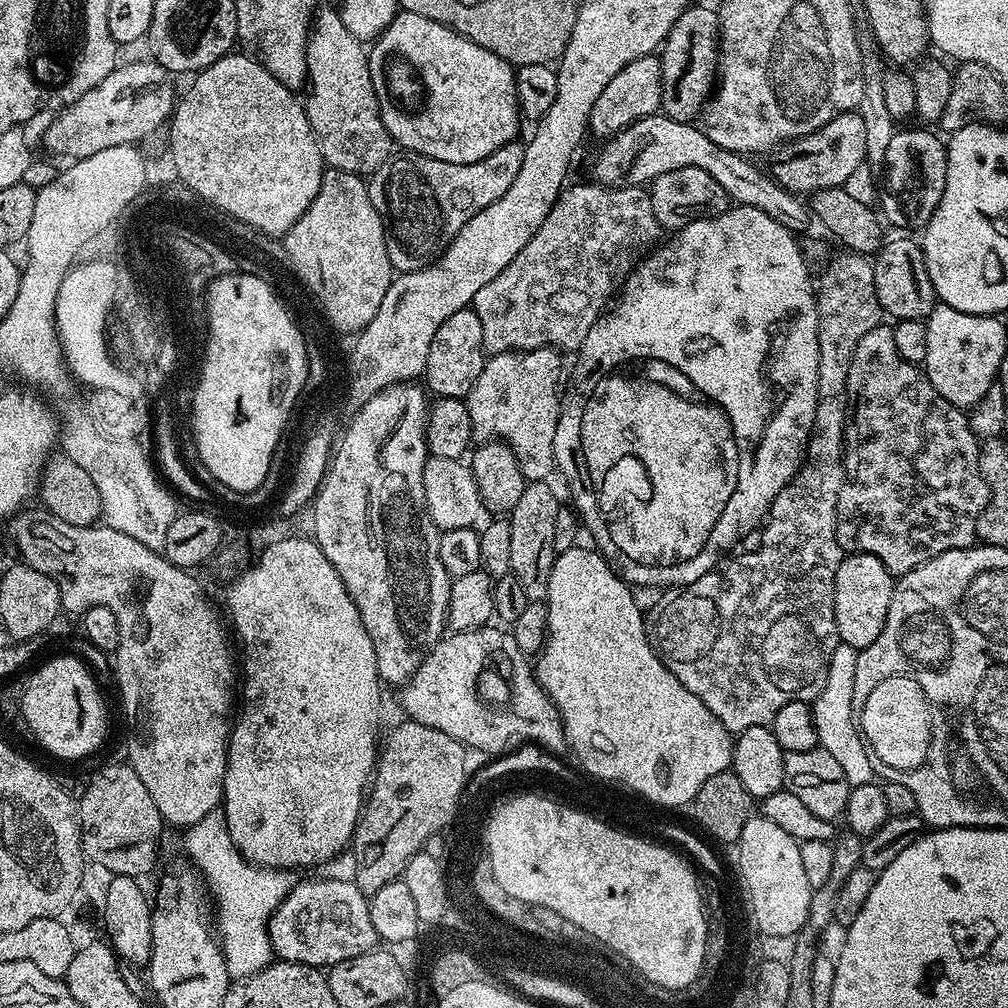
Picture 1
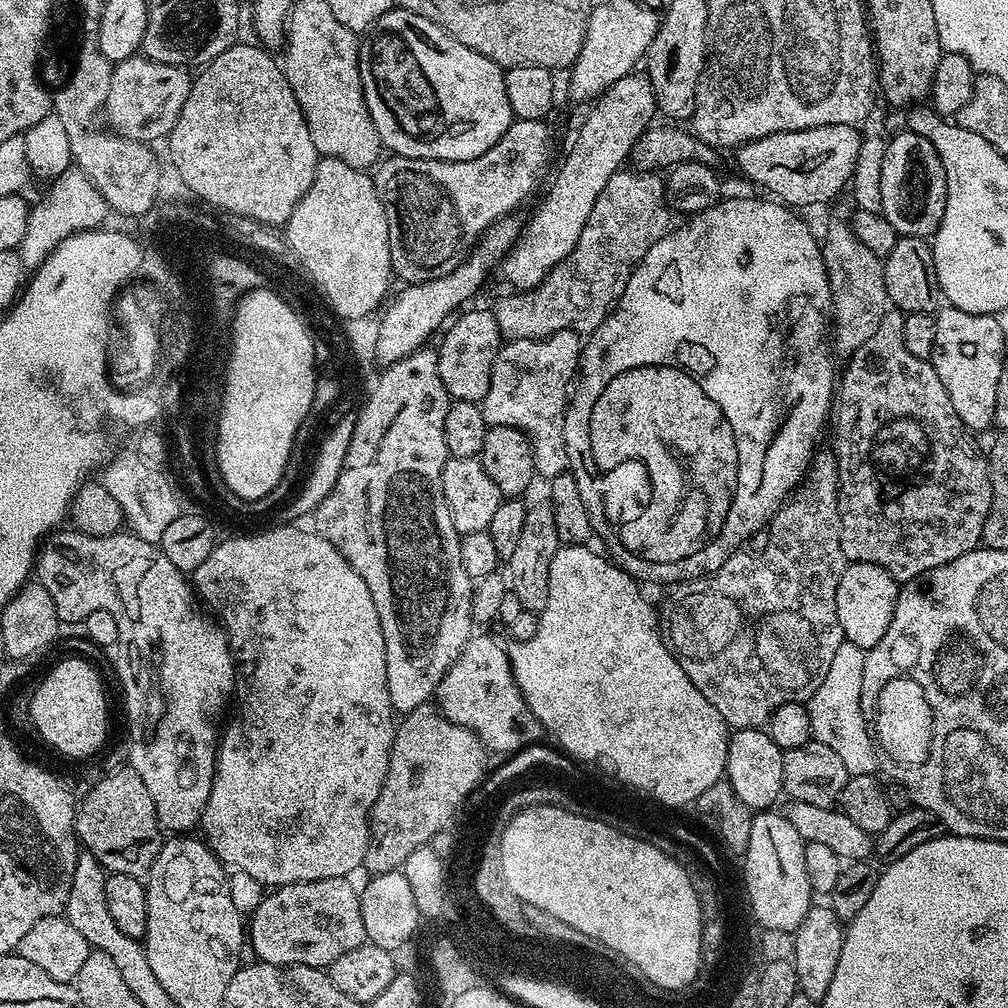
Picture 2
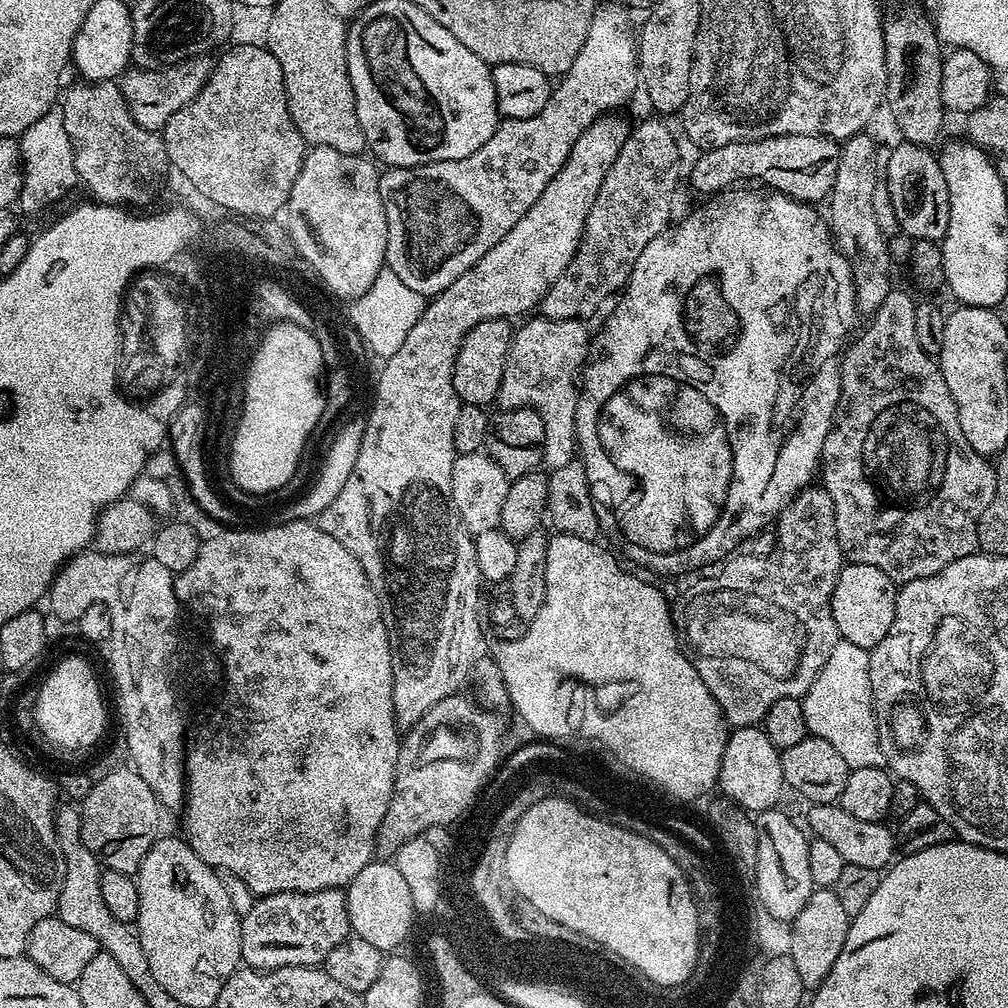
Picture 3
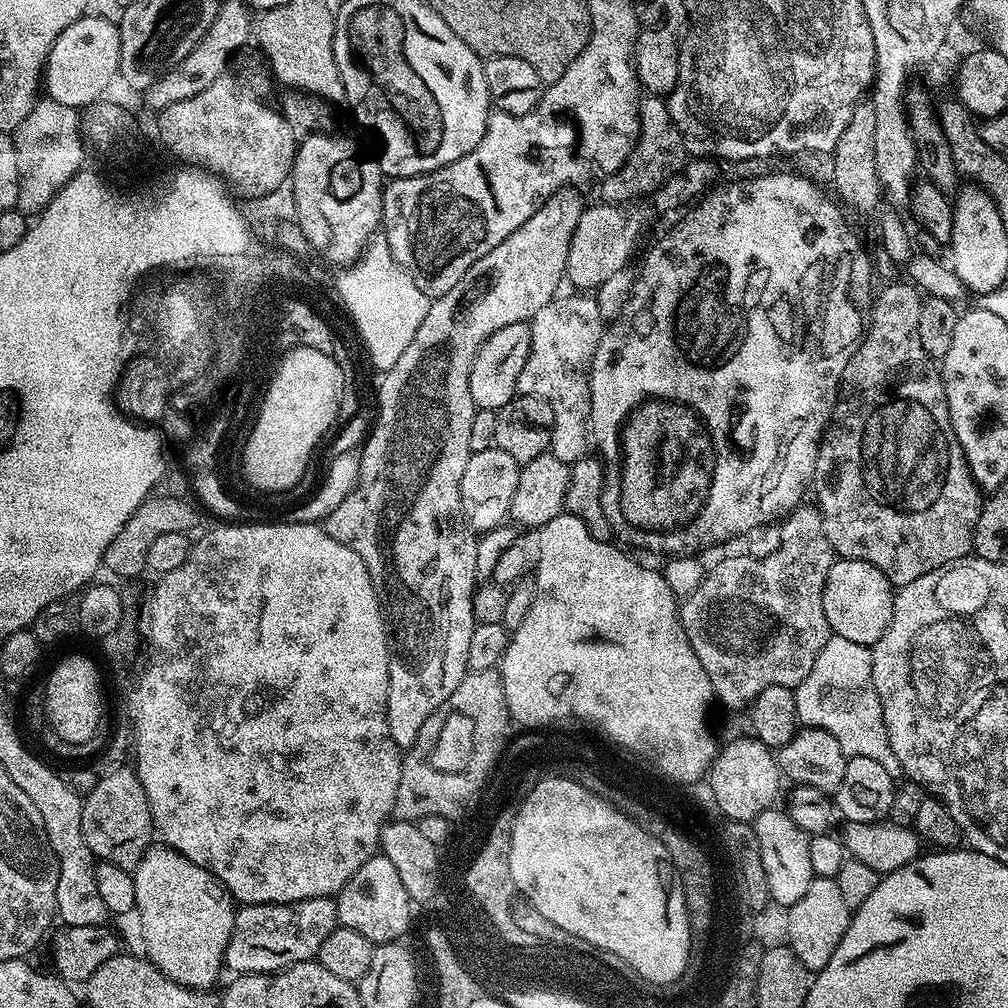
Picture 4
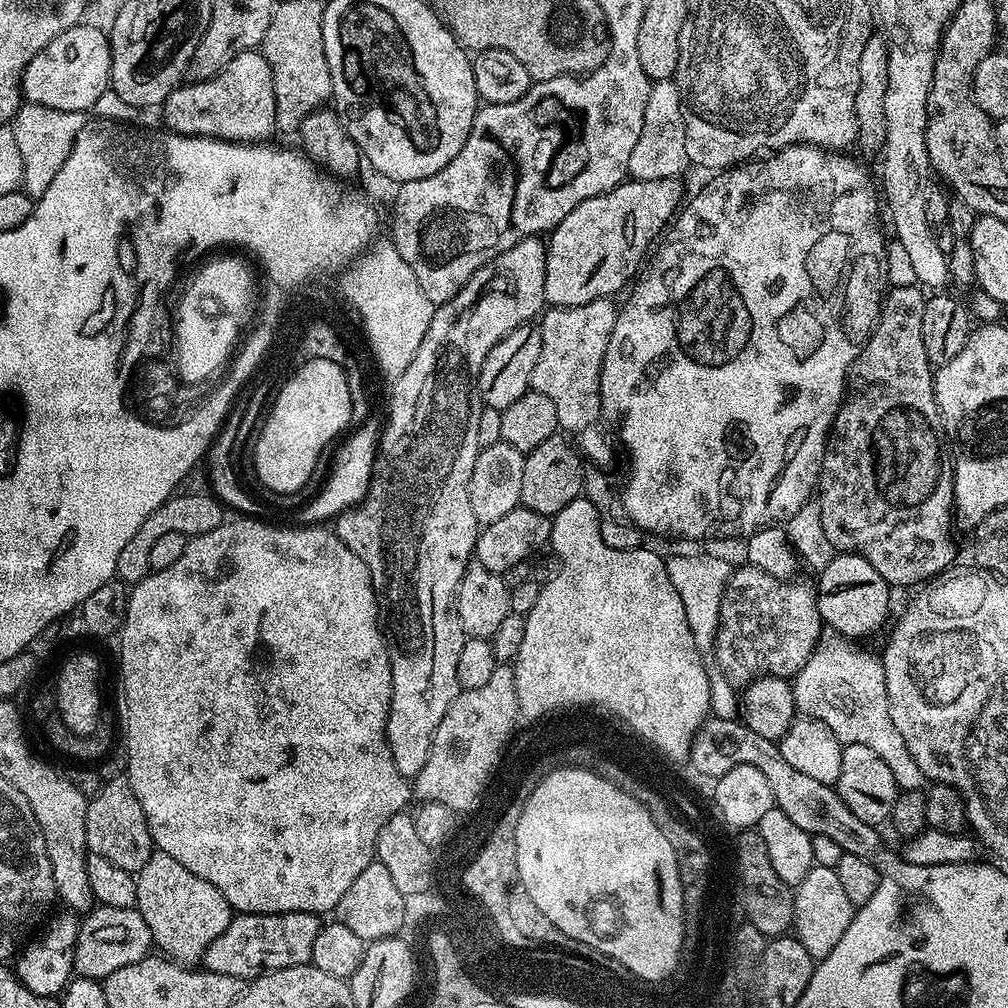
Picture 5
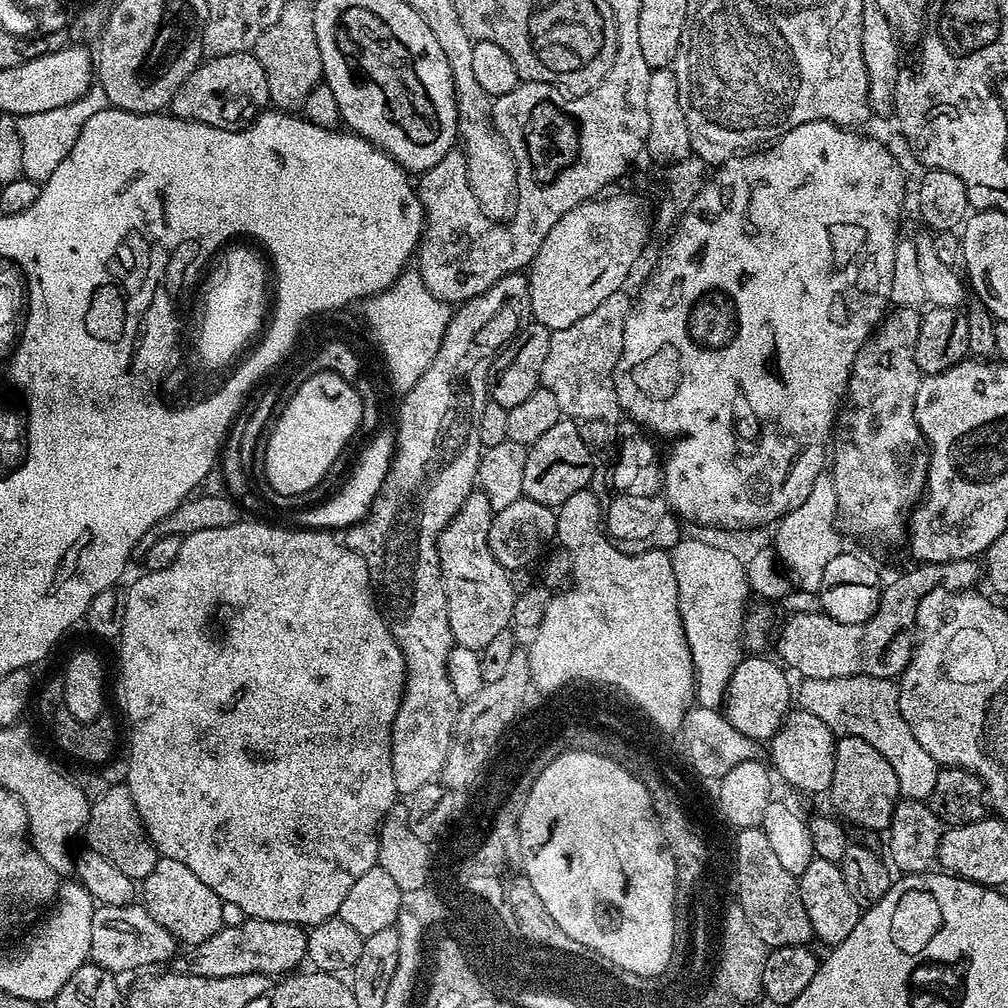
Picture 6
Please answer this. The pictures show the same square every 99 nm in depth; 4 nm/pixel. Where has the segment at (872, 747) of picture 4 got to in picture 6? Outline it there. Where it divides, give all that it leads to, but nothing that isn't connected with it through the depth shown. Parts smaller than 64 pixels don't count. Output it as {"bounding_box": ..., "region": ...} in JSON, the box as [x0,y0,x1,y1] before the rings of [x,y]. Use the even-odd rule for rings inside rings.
{"bounding_box":[798,676,941,801],"region":[[[843,676],[842,678],[801,679],[798,684],[798,704],[801,709],[814,718],[822,718],[826,726],[836,737],[853,736],[862,738],[862,742],[870,742],[886,762],[898,774],[900,794],[906,800],[927,801],[934,790],[934,782],[938,782],[941,765],[936,763],[926,750],[914,738],[914,730],[902,718],[898,706],[899,687],[892,680],[883,680],[873,676]]]}

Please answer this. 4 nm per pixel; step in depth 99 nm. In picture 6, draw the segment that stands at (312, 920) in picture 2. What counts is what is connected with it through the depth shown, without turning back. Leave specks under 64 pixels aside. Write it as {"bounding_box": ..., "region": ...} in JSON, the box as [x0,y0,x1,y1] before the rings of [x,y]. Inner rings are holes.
{"bounding_box":[186,918,308,978],"region":[[[251,918],[241,921],[241,924],[236,924],[233,928],[220,928],[218,934],[195,945],[191,949],[192,961],[186,964],[187,971],[202,978],[234,978],[238,974],[262,974],[280,978],[285,974],[295,973],[305,963],[308,955],[308,934],[301,925]]]}

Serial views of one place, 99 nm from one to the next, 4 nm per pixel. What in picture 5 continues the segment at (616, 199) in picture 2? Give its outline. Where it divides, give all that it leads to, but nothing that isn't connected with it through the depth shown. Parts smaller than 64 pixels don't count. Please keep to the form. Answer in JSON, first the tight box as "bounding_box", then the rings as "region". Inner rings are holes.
{"bounding_box":[628,79,690,180],"region":[[[675,79],[657,80],[646,98],[646,118],[642,118],[642,134],[630,153],[628,176],[633,180],[661,180],[676,178],[690,161],[686,154],[686,126],[684,103],[680,101],[680,88]]]}

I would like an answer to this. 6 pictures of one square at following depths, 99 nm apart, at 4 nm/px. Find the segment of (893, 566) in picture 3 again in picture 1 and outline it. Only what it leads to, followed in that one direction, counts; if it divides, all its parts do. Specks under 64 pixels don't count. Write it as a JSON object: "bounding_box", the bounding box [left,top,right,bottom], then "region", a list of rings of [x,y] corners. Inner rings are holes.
{"bounding_box":[836,323,988,578],"region":[[[880,323],[874,330],[870,330],[870,334],[862,337],[862,342],[858,342],[858,350],[854,350],[852,361],[850,362],[850,374],[848,375],[848,418],[844,425],[844,471],[846,479],[842,490],[838,494],[838,510],[836,511],[836,537],[840,543],[841,549],[845,553],[855,554],[865,552],[874,558],[878,558],[878,562],[882,562],[882,566],[886,566],[886,570],[891,572],[893,577],[899,578],[907,574],[910,570],[914,570],[918,566],[922,566],[926,562],[930,562],[930,558],[938,558],[938,554],[946,554],[946,550],[958,550],[959,548],[971,548],[977,543],[978,537],[976,527],[978,526],[978,518],[982,514],[982,510],[986,510],[988,505],[988,483],[986,478],[982,478],[982,470],[978,470],[978,454],[980,453],[981,441],[971,428],[968,426],[968,417],[961,409],[956,408],[950,402],[946,402],[946,398],[942,398],[942,394],[938,394],[938,390],[934,390],[934,386],[924,375],[923,371],[917,365],[906,362],[906,358],[902,358],[902,354],[898,354],[897,348],[894,346],[894,334],[891,327],[887,323]]]}

